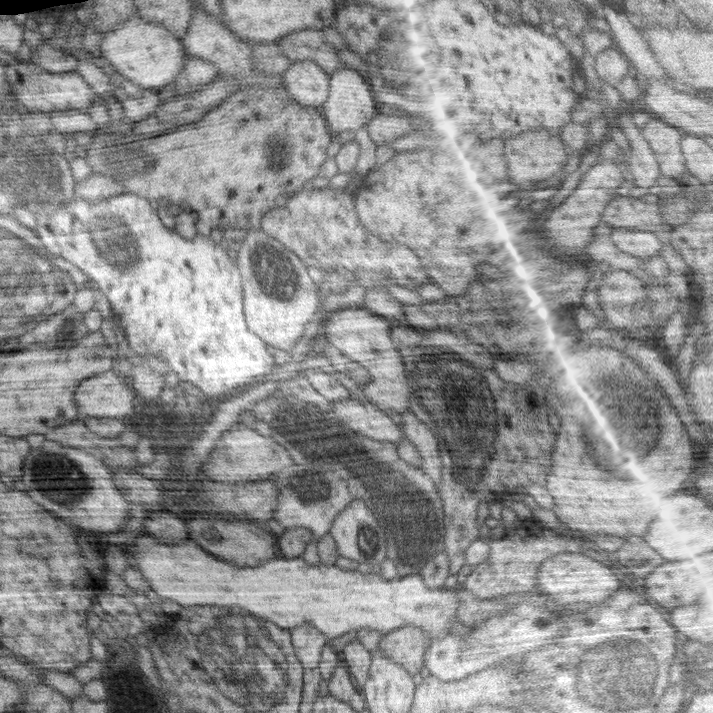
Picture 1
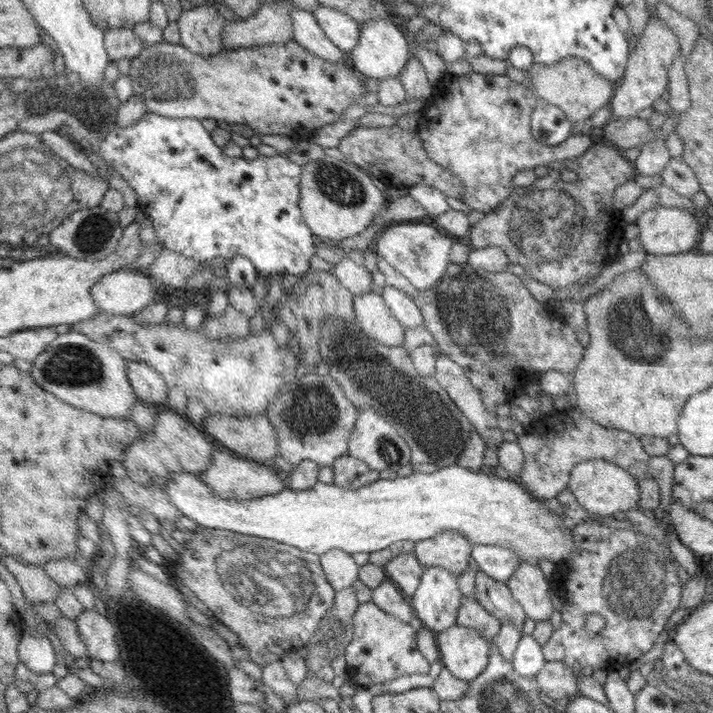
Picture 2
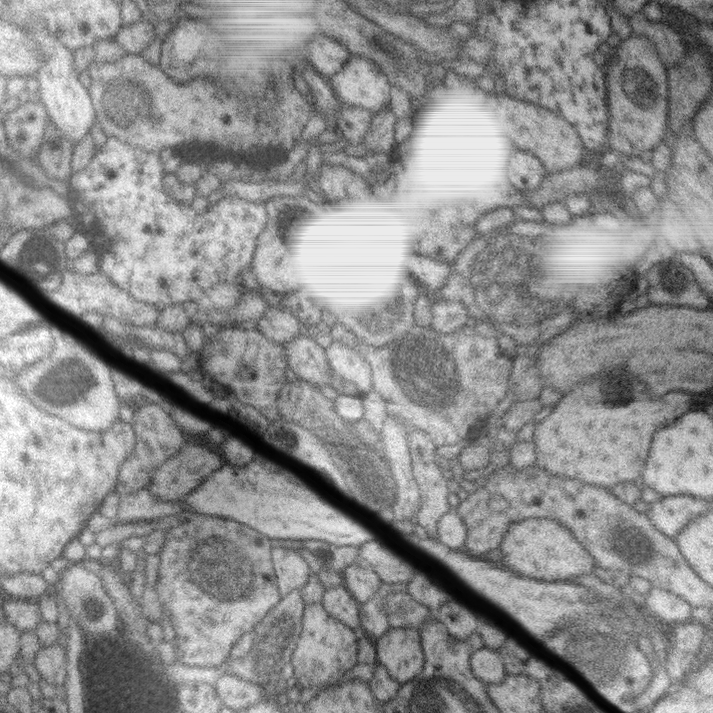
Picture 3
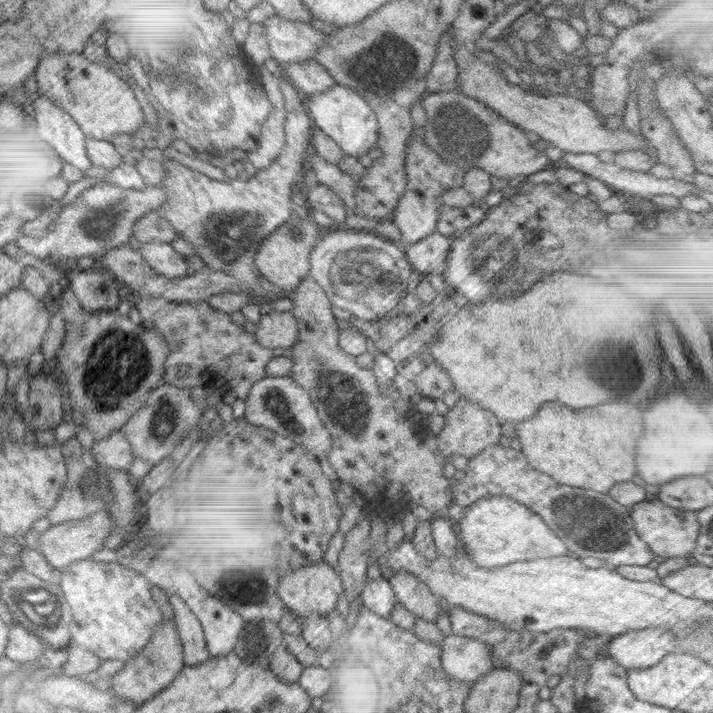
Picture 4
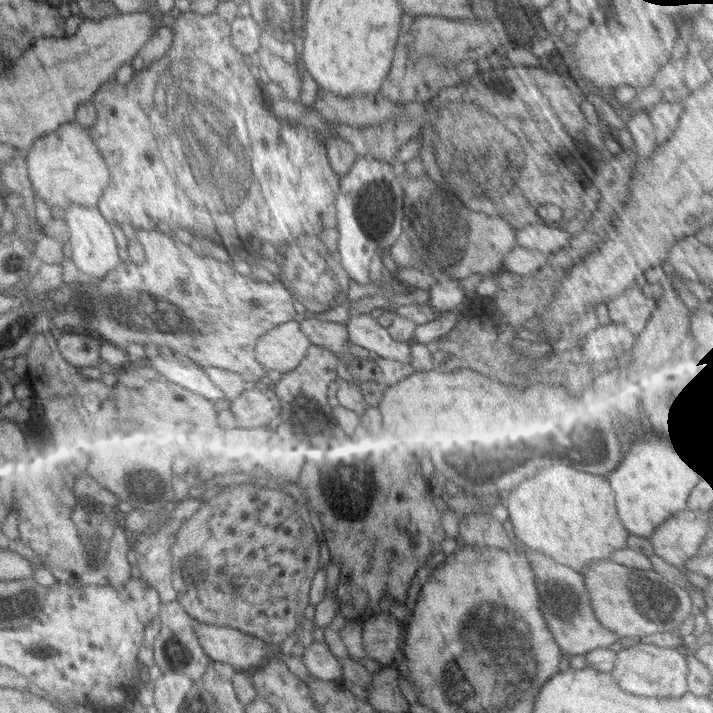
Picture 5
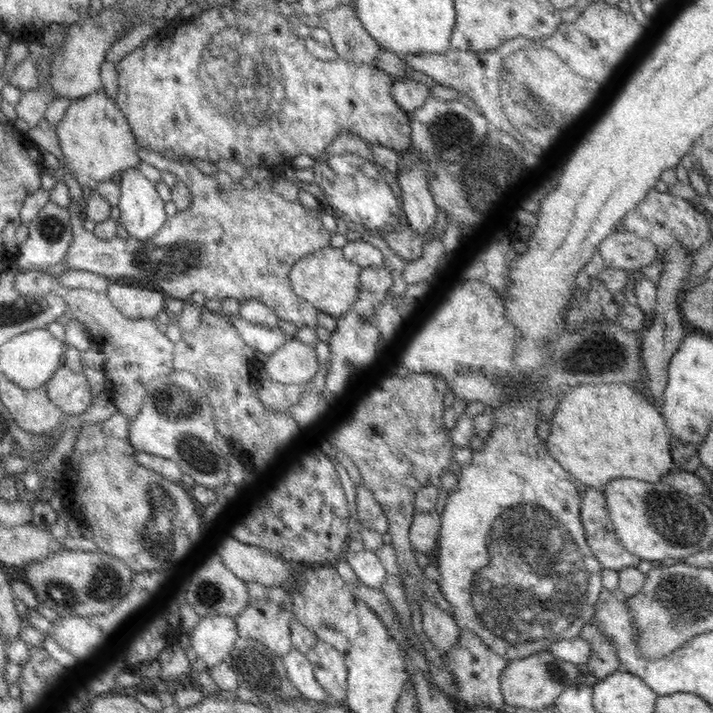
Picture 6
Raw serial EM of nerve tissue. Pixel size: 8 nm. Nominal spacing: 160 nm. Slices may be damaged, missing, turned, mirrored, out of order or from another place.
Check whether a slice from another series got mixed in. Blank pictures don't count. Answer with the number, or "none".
none

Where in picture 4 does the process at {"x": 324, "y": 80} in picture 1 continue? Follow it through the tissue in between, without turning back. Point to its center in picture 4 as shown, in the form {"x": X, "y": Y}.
{"x": 310, "y": 77}

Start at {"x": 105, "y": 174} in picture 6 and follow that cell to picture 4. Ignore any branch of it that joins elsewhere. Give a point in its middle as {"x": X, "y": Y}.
{"x": 103, "y": 105}

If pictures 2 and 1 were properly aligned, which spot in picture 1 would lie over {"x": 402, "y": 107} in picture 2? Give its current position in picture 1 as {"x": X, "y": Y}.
{"x": 349, "y": 175}

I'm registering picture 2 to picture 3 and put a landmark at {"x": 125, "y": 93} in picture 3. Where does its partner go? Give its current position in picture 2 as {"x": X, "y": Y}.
{"x": 153, "y": 74}

